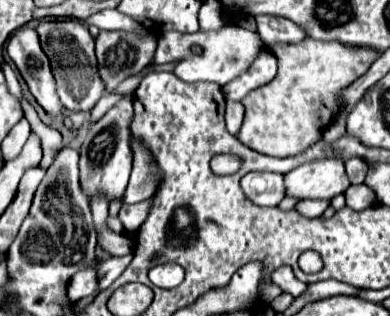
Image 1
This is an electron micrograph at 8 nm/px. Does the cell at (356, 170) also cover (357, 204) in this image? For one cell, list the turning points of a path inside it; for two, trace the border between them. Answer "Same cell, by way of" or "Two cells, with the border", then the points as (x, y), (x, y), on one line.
Two cells, with the border (347, 183), (353, 185), (365, 183)

